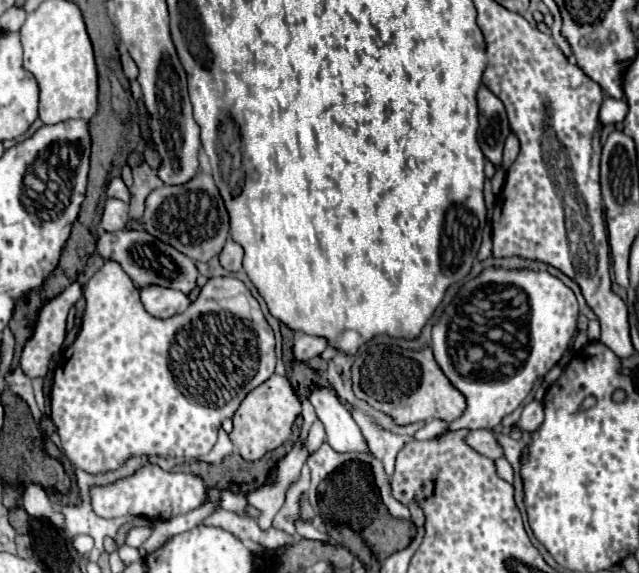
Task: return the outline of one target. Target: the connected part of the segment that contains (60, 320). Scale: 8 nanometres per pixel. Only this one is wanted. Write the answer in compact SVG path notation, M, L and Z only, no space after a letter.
M74 281L72 285L68 285L62 293L58 293L54 299L48 299L42 303L38 315L36 315L36 323L32 327L32 337L26 341L26 345L22 347L22 355L20 355L20 369L24 371L24 375L28 375L30 379L34 377L46 377L48 373L48 363L52 359L52 355L56 351L60 351L64 337L66 337L66 317L70 307L82 297L82 283Z

